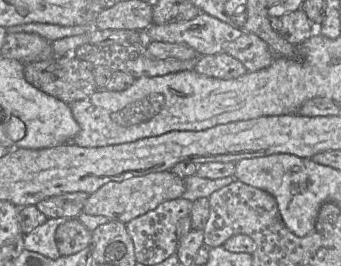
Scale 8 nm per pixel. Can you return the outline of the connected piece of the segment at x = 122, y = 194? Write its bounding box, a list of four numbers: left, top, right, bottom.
[82,171,184,224]

